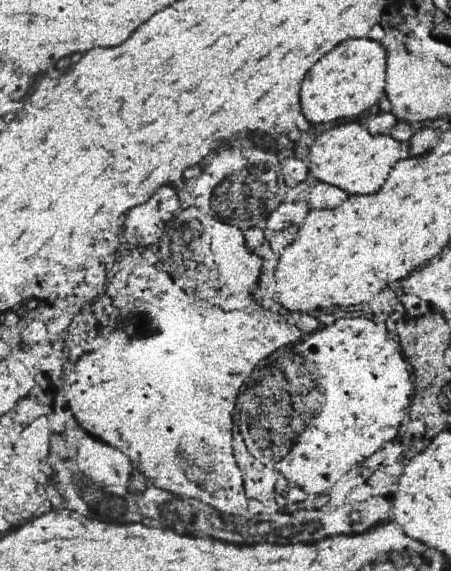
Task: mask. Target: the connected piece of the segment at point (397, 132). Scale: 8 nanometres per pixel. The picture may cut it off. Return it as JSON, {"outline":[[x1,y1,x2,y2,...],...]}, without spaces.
{"outline":[[398,121,392,129,390,129,390,135,396,139,396,141,400,141,400,143,408,143,410,139,412,139,412,135,414,135,414,125,410,125,408,121]]}

